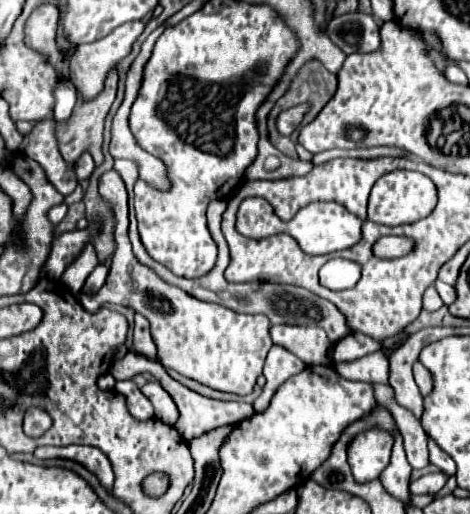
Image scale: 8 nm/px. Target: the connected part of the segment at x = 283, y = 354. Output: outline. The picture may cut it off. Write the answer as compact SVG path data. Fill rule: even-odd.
M274 344L268 352L265 360L263 376L267 376L267 384L263 388L263 394L255 400L255 408L267 408L271 396L275 390L289 378L303 371L306 364L287 349Z

